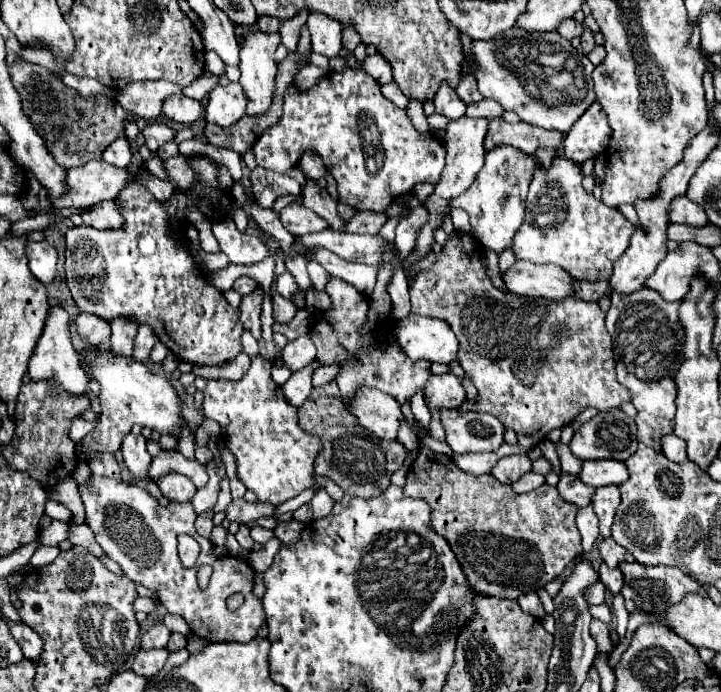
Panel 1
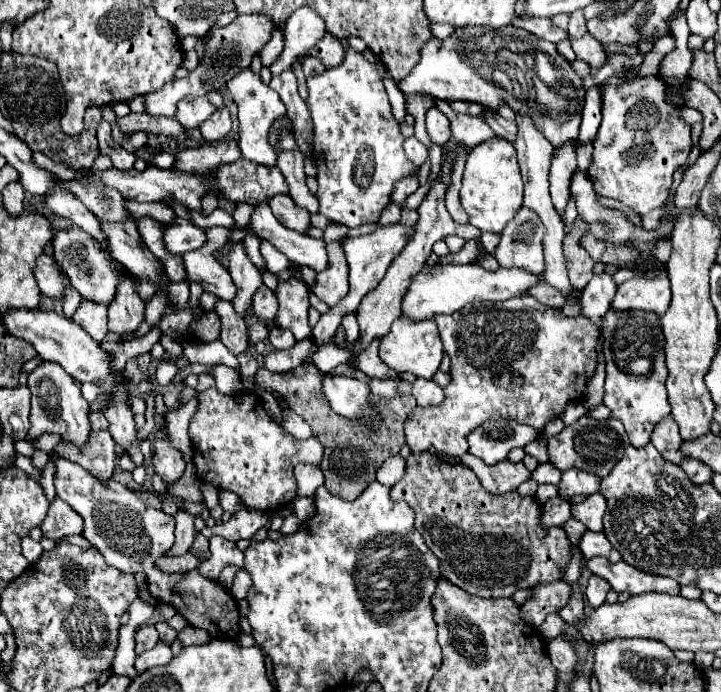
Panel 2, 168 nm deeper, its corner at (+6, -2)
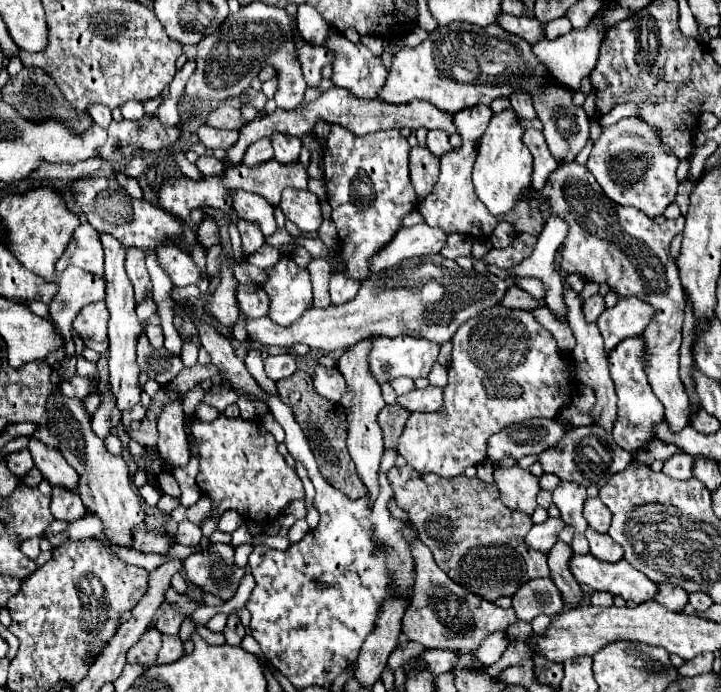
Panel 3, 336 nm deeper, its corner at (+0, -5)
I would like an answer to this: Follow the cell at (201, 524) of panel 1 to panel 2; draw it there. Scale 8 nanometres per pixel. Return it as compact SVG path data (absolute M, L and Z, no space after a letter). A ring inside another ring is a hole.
M197 533L197 535L195 535L193 547L191 547L189 551L191 551L191 553L195 553L195 555L201 555L203 559L209 559L209 557L211 557L211 553L209 553L209 541L207 541L207 537L203 537L201 533Z

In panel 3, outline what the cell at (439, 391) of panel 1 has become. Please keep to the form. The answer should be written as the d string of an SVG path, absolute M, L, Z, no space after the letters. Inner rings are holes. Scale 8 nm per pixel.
M437 386L413 390L409 394L397 396L397 404L403 406L407 412L435 412L443 406L443 390Z

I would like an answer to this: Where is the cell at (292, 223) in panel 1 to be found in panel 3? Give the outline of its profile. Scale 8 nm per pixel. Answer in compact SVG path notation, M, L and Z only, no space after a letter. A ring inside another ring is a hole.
M295 188L283 190L283 198L279 206L285 218L295 222L305 232L315 232L321 224L319 200L309 190L295 190Z

